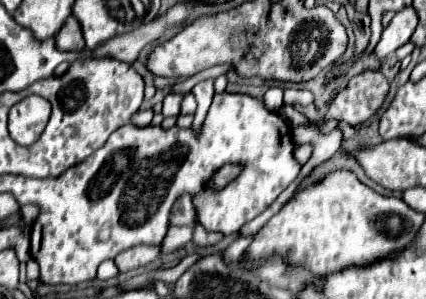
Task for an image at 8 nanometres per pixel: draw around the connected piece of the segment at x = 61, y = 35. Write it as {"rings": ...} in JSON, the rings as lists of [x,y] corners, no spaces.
{"rings":[[[69,17],[65,25],[59,29],[59,33],[55,35],[55,45],[61,51],[75,51],[75,53],[81,53],[85,49],[81,25],[75,17]]]}

